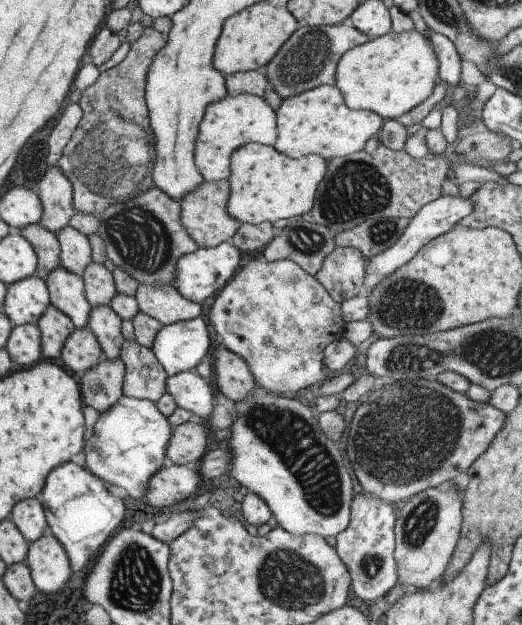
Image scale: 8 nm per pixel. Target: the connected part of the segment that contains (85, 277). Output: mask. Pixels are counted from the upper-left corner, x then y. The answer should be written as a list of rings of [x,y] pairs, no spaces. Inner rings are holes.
[[[89,261],[80,276],[90,306],[107,305],[116,292],[112,274],[101,263]]]

